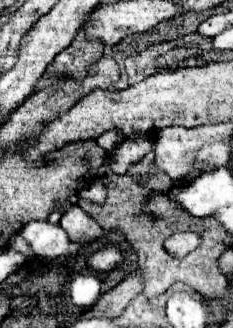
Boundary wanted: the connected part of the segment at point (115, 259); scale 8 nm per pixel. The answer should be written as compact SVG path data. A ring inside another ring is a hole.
M112 244L112 246L104 246L104 248L96 250L96 252L92 252L92 254L88 256L88 266L90 266L94 272L104 274L104 272L114 270L118 264L122 264L122 260L124 260L122 250L120 250L116 244Z

